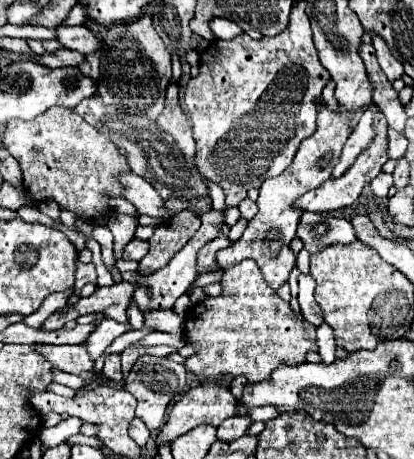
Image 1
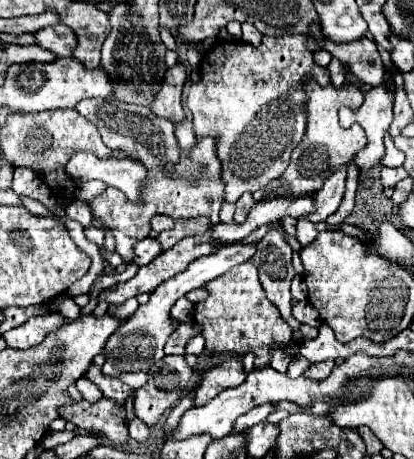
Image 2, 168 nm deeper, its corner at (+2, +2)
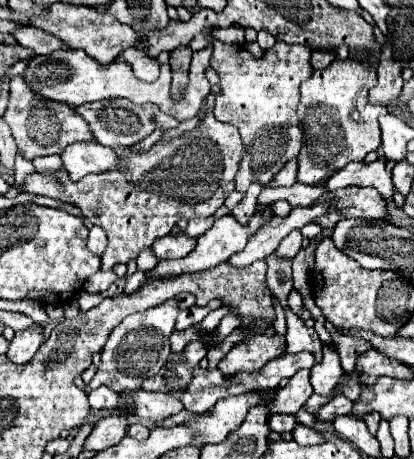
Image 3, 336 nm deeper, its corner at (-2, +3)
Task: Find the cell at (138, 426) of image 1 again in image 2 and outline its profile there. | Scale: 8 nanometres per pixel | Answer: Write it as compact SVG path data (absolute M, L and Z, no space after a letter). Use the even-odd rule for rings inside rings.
M133 417L127 427L129 427L129 435L131 435L133 439L137 439L137 441L147 441L147 439L151 437L149 427L147 427L141 419L137 419L137 417Z

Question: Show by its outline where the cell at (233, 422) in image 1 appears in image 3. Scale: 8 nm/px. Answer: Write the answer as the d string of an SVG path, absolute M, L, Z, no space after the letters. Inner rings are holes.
M309 370L297 372L287 386L277 390L275 400L267 404L269 414L295 414L305 404L305 400L313 394L309 384Z

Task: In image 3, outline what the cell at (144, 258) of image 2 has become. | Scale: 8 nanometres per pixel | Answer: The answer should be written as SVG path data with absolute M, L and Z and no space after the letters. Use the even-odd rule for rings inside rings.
M175 232L175 234L163 236L163 238L155 240L151 246L155 258L159 258L159 260L183 258L183 256L187 256L187 252L191 252L191 248L195 248L195 238L187 238L185 232Z

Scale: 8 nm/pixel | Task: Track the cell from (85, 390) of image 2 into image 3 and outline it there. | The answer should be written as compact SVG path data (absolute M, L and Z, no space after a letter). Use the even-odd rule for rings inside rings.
M99 386L89 394L89 404L93 410L103 410L103 408L117 408L117 392L113 392L107 386Z

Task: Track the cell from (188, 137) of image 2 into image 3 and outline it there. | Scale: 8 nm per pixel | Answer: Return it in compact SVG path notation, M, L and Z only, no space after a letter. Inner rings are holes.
M211 46L193 52L193 60L191 60L191 84L185 88L185 94L181 98L181 102L173 102L169 98L169 88L171 88L171 66L169 66L169 54L161 52L159 54L159 64L161 64L161 76L151 82L139 82L135 80L131 66L123 64L121 60L115 60L107 66L95 64L95 60L91 60L83 50L71 50L71 48L61 48L57 52L51 52L49 56L35 56L29 60L27 70L23 74L25 82L31 86L31 90L39 96L43 96L45 100L55 100L55 102L63 102L69 106L81 106L85 102L97 102L97 100L105 100L105 98L127 98L133 104L143 104L143 102L153 102L157 104L163 112L171 114L173 118L177 118L179 122L185 122L189 118L195 118L199 108L203 106L205 96L211 92L211 84L205 78L205 68L209 66L209 58L211 58Z

